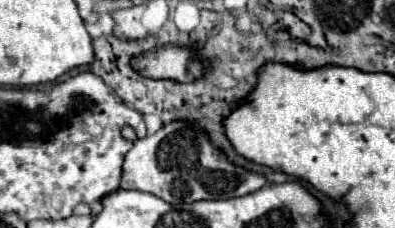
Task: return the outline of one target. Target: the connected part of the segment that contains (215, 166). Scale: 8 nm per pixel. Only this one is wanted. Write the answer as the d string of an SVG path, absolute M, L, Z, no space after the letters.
M170 122L156 134L136 140L124 158L120 180L120 188L124 190L148 192L166 200L168 204L246 196L266 184L266 178L230 164L226 156L210 144L206 134L194 132L186 122Z

